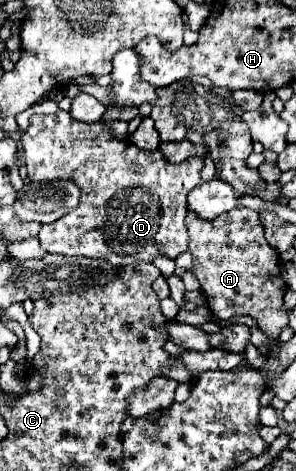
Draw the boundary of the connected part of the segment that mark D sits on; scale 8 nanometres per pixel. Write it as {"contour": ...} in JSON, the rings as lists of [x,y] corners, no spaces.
{"contour":[[[70,112],[58,114],[34,114],[30,116],[30,126],[22,134],[26,170],[30,182],[42,182],[44,178],[70,180],[80,188],[80,204],[76,210],[58,218],[52,224],[42,224],[38,232],[40,246],[46,252],[56,252],[64,256],[84,256],[84,258],[102,258],[112,266],[152,262],[156,256],[176,258],[188,250],[188,232],[184,218],[188,214],[186,196],[192,188],[200,186],[202,160],[188,158],[180,164],[168,162],[160,150],[148,152],[132,144],[130,140],[116,140],[108,134],[102,122],[84,124],[72,120]]]}

